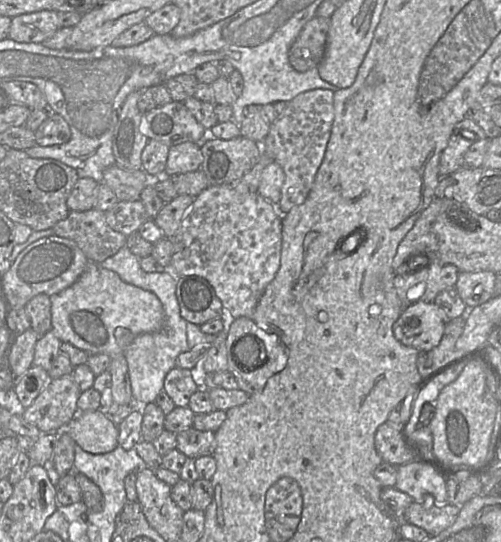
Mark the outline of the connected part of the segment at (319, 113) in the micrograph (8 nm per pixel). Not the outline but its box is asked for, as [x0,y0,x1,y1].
[261,89,334,214]

